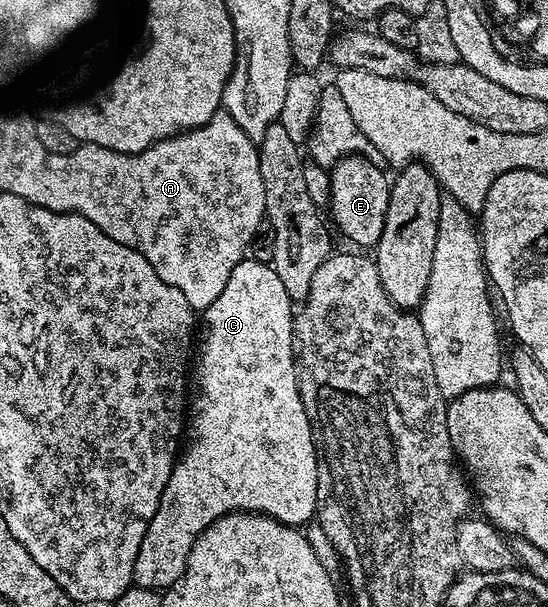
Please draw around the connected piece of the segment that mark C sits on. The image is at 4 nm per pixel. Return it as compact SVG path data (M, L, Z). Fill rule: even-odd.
M245 258L230 274L230 281L226 284L218 298L203 313L202 320L208 323L208 337L204 340L204 349L199 349L198 359L194 364L194 384L200 387L200 393L190 400L190 415L186 420L186 443L179 453L176 465L172 468L170 478L166 482L166 490L162 490L162 498L154 518L149 522L146 534L142 538L142 546L138 550L138 558L134 562L132 571L135 583L144 588L167 590L174 582L182 578L188 565L188 555L194 542L206 531L215 520L228 516L231 512L255 512L261 516L270 516L274 520L281 520L284 524L304 526L313 519L316 512L316 499L320 496L320 476L322 480L322 460L318 455L318 440L314 435L314 424L310 419L306 400L300 397L300 384L296 381L298 360L294 355L294 300L286 292L286 288L276 274L274 267L259 263L257 260Z

